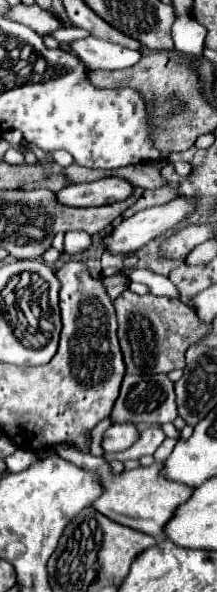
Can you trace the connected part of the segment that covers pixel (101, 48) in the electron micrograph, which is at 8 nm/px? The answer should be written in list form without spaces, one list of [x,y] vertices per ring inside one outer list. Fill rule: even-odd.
[[[94,36],[72,42],[72,50],[90,70],[118,70],[128,68],[140,60],[140,54],[136,50],[128,50],[124,46]]]

